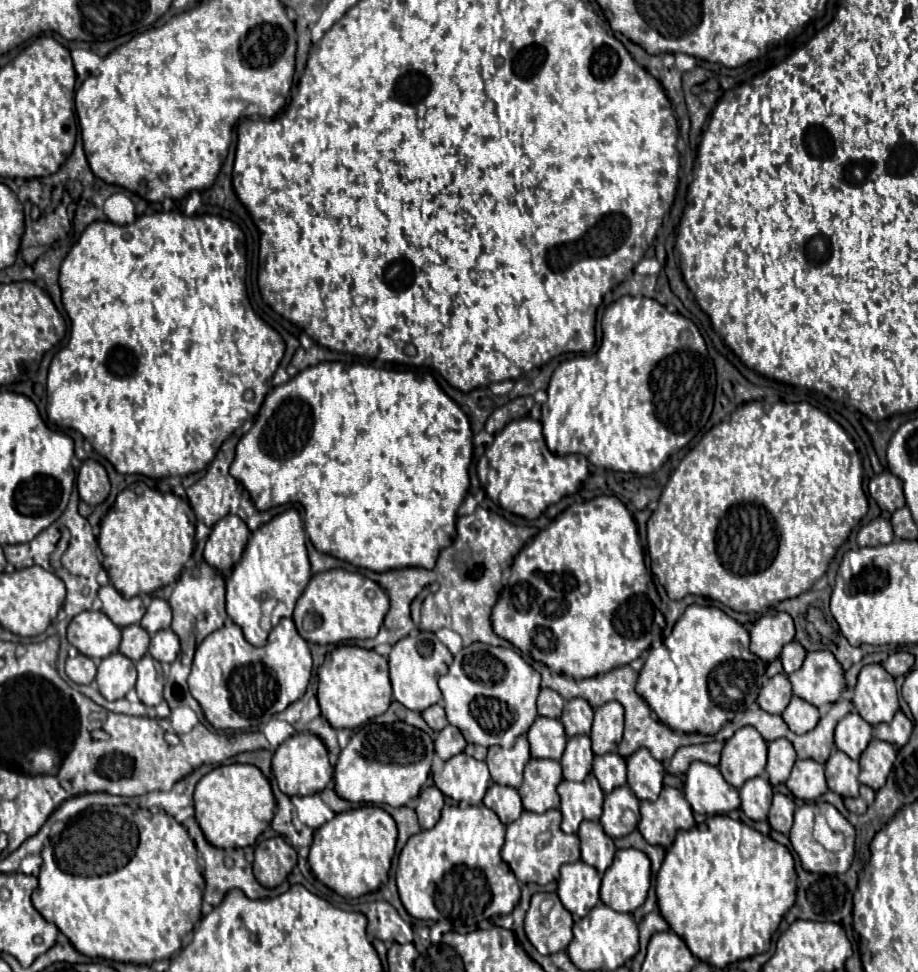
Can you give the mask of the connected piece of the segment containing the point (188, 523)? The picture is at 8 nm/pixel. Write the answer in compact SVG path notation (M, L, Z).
M137 482L129 488L125 488L113 506L113 510L103 518L101 522L101 534L99 534L99 548L103 552L103 568L109 574L111 584L125 596L141 596L141 594L153 594L159 588L165 588L167 584L175 582L182 572L184 564L189 560L195 548L195 520L191 506L175 496L173 492L159 492L151 490L147 484Z

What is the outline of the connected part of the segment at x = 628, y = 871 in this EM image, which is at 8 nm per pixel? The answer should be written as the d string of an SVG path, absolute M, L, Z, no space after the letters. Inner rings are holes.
M635 848L617 850L600 887L600 900L617 912L639 908L651 886L651 862Z

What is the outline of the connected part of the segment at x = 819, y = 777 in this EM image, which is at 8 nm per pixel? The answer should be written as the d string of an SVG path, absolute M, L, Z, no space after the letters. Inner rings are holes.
M797 760L793 772L785 786L791 790L795 798L801 800L815 800L827 792L827 782L823 774L823 764L815 760Z

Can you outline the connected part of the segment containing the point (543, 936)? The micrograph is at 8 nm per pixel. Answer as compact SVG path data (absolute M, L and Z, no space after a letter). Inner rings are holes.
M535 894L531 898L531 908L527 910L527 916L525 916L525 932L529 942L541 954L555 954L565 950L573 938L571 926L573 926L571 912L561 904L557 894ZM545 898L555 900L555 906L547 914L547 918L539 910L539 904Z

